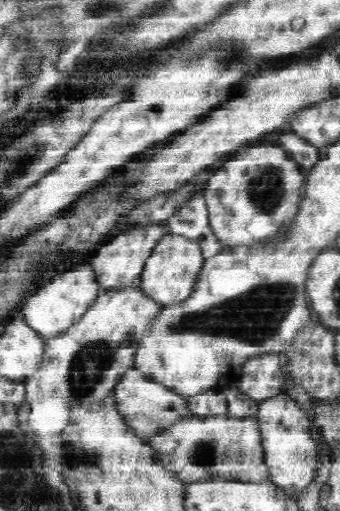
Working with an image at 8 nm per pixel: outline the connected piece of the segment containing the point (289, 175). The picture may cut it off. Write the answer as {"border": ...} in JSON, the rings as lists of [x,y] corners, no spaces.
{"border":[[[261,144],[234,152],[205,182],[210,225],[225,245],[253,244],[289,227],[301,202],[305,176],[285,147]]]}

